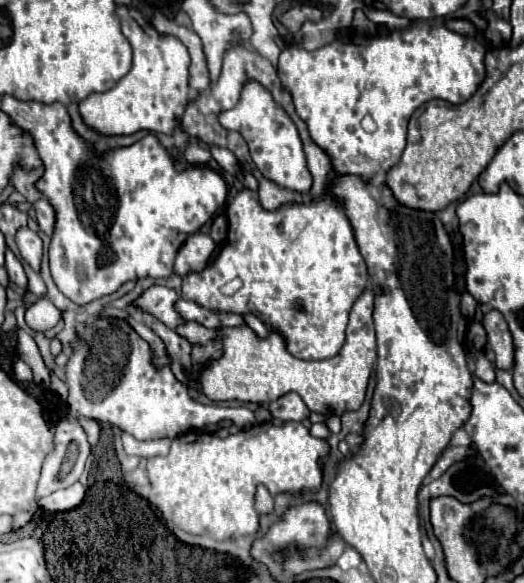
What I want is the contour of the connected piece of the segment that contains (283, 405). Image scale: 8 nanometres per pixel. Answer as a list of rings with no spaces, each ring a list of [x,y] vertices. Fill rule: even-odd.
[[[289,392],[275,402],[269,404],[269,412],[275,420],[295,420],[303,422],[309,418],[309,408],[303,404],[301,396],[295,392]]]

